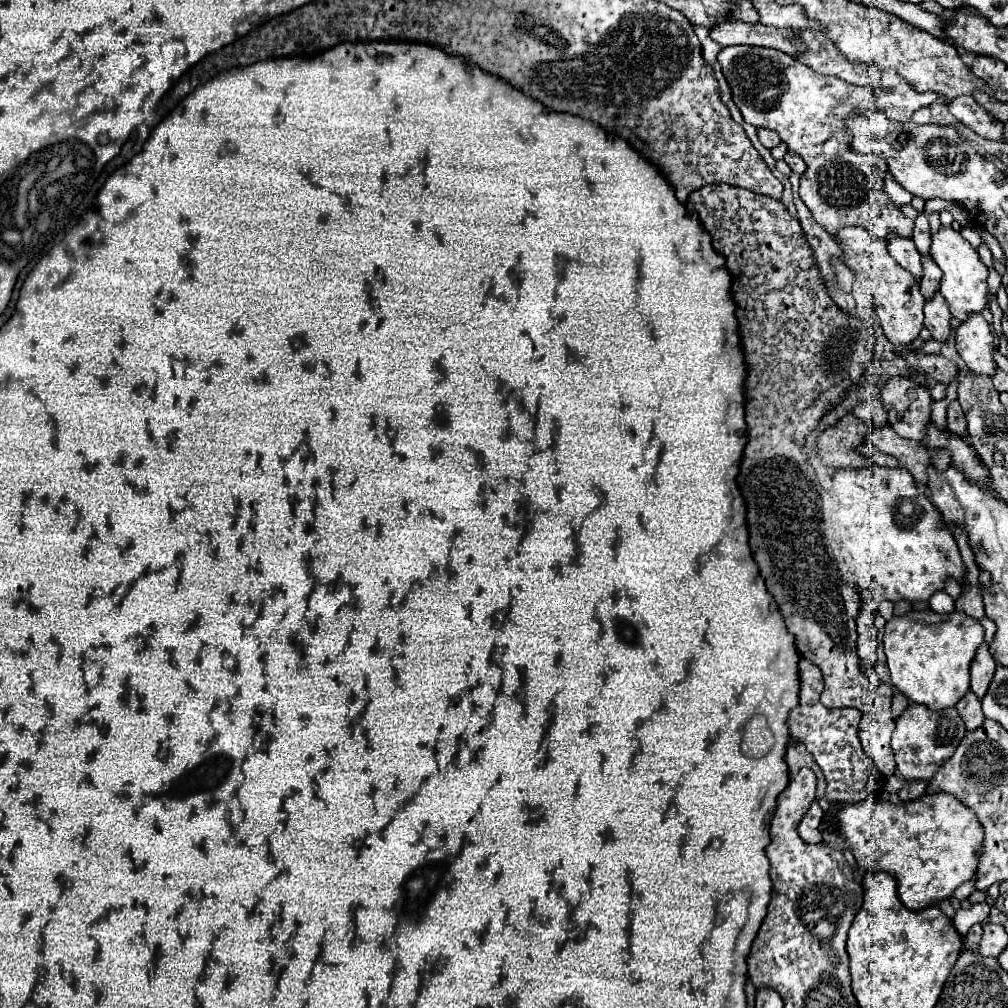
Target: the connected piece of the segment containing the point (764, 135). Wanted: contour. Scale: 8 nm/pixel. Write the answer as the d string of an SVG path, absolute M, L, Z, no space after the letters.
M758 128L758 138L766 148L774 148L780 144L780 136L774 130L766 130L766 128Z

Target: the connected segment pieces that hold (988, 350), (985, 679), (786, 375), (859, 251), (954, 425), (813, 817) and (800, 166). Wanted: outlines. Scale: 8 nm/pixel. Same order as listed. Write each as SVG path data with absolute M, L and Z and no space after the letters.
M968 316L956 328L956 350L966 366L978 374L994 374L994 360L992 360L992 330L990 324L980 316Z
M984 642L978 648L978 652L976 652L974 660L972 660L972 666L970 666L970 674L972 674L970 688L978 698L982 698L986 694L988 684L990 684L990 680L994 676L994 668L996 668L996 662L988 652L988 644Z
M708 184L690 194L686 210L698 214L704 230L712 236L714 250L724 256L724 268L732 276L732 298L738 308L736 318L740 326L738 336L746 364L744 410L748 424L748 442L736 482L746 500L746 522L754 562L760 568L768 592L778 604L778 610L786 622L786 630L796 636L798 654L822 670L822 704L826 708L852 706L862 712L860 742L864 752L874 762L882 762L876 764L878 770L884 776L890 776L896 766L890 752L890 732L894 730L894 720L890 714L890 686L880 684L878 690L874 690L862 672L856 632L856 614L860 604L858 594L852 588L854 574L848 572L840 544L832 536L828 516L832 516L834 508L832 500L828 500L830 494L828 490L822 492L816 472L802 452L804 434L816 426L818 418L826 414L840 400L842 392L866 370L866 364L872 358L872 350L868 348L872 340L872 328L860 320L848 318L832 302L820 282L800 222L788 214L780 200L728 184Z
M842 226L836 234L838 246L842 250L840 262L850 268L856 276L854 280L854 294L856 298L866 298L874 304L876 316L880 320L880 326L886 334L886 338L894 344L910 344L918 332L922 330L922 304L924 296L920 294L918 282L914 282L914 276L906 272L888 252L886 252L886 240L874 238L874 234L866 232L862 226Z
M952 400L952 402L950 402L948 412L946 412L946 420L948 420L946 428L948 428L950 432L954 432L954 434L958 434L958 436L962 436L962 438L966 436L966 418L964 418L964 412L962 412L958 400Z
M812 802L810 810L806 812L806 816L802 818L802 822L798 826L798 834L802 836L802 840L806 840L806 844L822 842L822 834L818 830L818 826L822 822L822 816L824 816L824 812L820 810L818 802Z
M786 152L784 160L786 160L786 164L792 168L792 172L796 172L796 174L804 174L804 170L806 170L806 162L804 162L798 154L794 154L794 152Z

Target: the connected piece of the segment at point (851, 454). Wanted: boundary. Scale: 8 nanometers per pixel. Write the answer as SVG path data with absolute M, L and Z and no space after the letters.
M852 414L844 416L822 432L816 440L816 450L820 460L828 468L858 468L866 464L866 458L860 456L854 448L864 442L864 436L870 432L870 426L856 420Z

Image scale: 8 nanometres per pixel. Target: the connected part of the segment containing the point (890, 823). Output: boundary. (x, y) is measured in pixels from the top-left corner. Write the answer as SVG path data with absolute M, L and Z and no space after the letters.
M952 794L920 796L912 802L856 802L838 812L838 830L848 842L864 874L888 872L896 876L898 898L908 910L924 910L952 896L952 892L976 872L976 850L984 840L984 828Z

